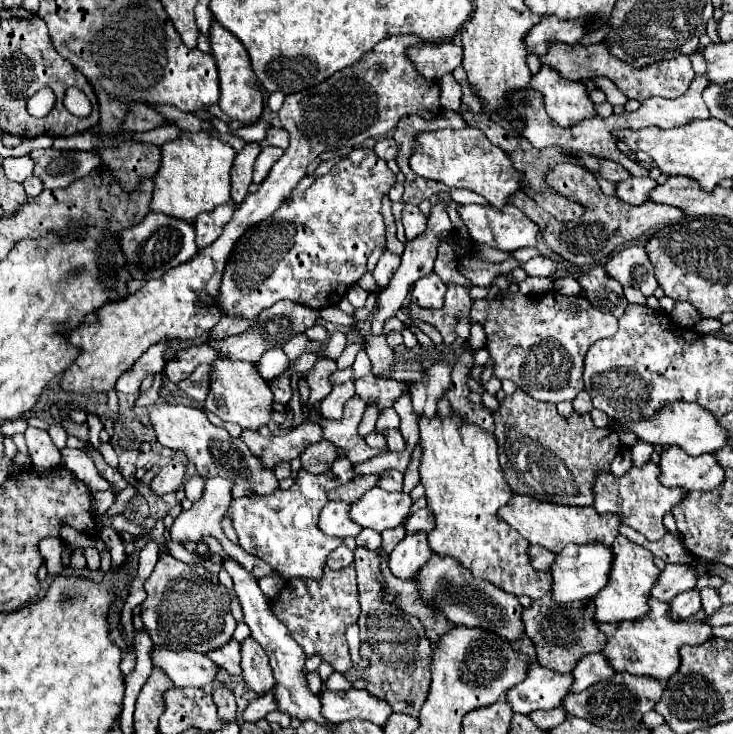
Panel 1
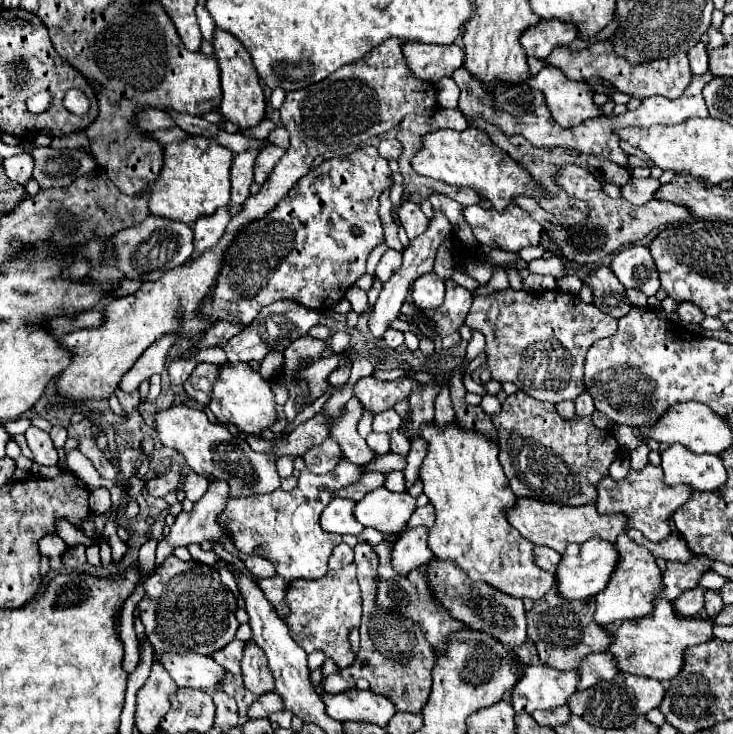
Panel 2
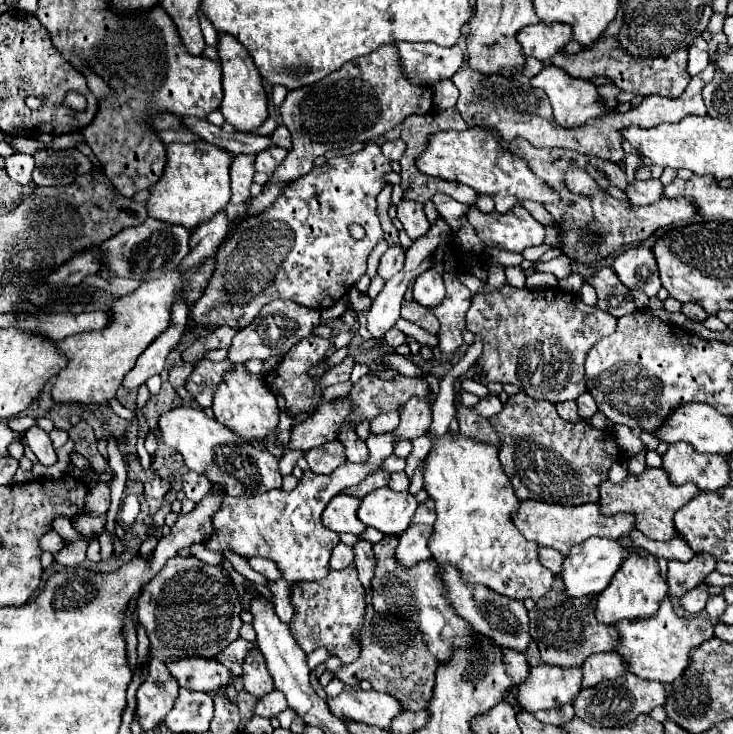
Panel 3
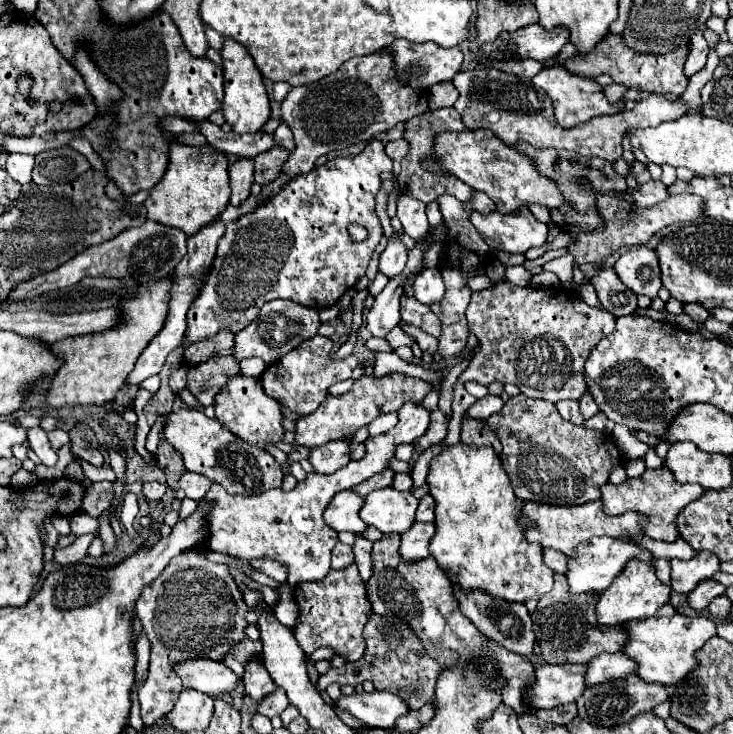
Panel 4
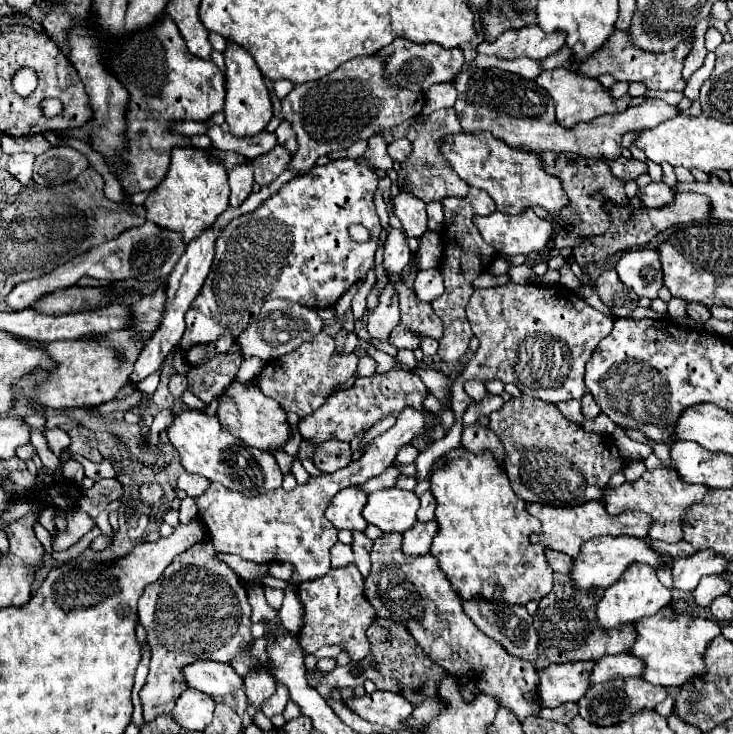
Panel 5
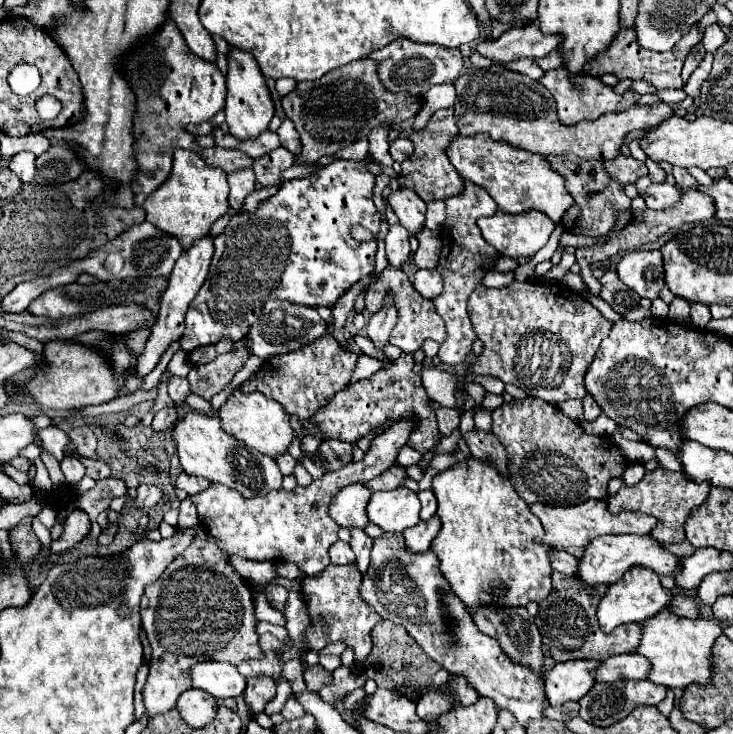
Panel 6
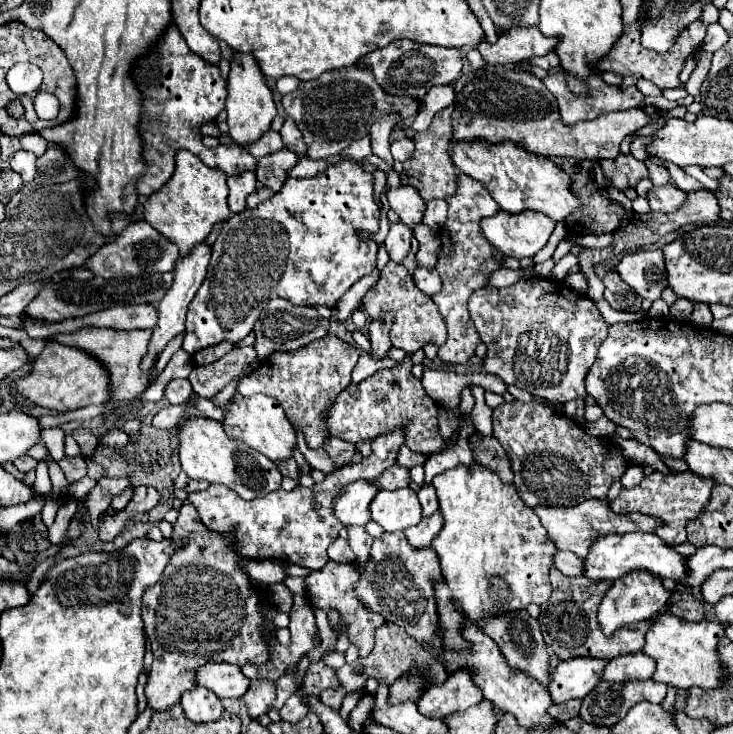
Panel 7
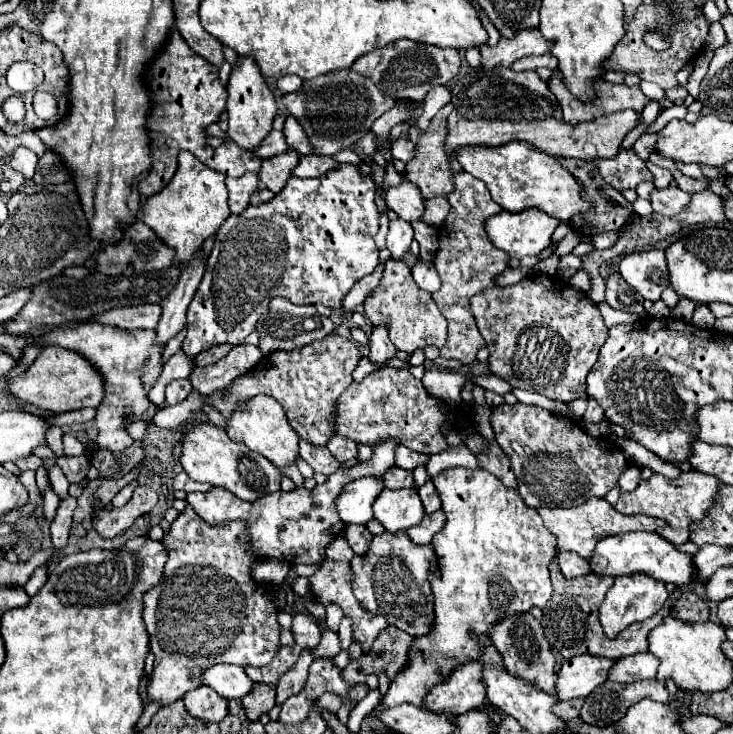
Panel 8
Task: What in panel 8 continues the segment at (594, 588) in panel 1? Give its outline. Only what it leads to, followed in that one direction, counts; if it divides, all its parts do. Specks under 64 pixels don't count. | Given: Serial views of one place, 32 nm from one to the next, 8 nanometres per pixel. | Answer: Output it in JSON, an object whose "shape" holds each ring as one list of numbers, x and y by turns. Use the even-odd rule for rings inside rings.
{"shape":[[626,532,626,534,602,538,596,544,596,550,592,552,592,558,588,558,588,562,590,562,590,574,594,576,614,576,616,578,616,576,626,576,634,572,644,572,656,580,672,582,676,586,690,586,694,578,692,556,678,552,674,544,666,542,656,532]]}

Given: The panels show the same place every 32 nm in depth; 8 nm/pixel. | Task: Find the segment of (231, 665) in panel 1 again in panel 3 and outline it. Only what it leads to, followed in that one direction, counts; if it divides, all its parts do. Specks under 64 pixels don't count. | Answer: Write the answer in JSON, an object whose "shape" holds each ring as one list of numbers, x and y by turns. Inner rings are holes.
{"shape":[[238,638,238,640,232,642,232,646,228,646,228,650,224,650,224,654,220,654,220,658,216,658,216,660,220,660,234,676,240,676,240,674,242,674,242,660,244,660,246,650,248,650,250,646,256,646,256,644]]}

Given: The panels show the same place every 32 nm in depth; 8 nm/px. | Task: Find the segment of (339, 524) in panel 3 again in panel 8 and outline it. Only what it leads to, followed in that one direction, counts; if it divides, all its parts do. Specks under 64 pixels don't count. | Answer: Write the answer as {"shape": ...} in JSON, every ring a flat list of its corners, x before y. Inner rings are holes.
{"shape":[[360,478,344,486,336,498,336,510,344,524,366,524,372,520,372,502,384,490,380,478]]}

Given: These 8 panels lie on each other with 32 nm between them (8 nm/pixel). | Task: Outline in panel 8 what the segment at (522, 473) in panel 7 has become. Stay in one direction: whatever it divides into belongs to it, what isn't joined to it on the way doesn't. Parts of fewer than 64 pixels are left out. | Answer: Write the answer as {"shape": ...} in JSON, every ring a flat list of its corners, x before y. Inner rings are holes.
{"shape":[[534,404,496,406,492,410,492,428,496,442,512,462,518,494,530,508,572,508,592,496,604,498,628,468,628,460,618,446,606,438,588,436,572,418,554,416]]}

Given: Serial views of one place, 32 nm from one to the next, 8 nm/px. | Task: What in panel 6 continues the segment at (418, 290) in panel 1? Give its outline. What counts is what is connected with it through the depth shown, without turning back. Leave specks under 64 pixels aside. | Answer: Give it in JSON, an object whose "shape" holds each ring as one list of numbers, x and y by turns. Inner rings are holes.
{"shape":[[418,270,414,274,414,288,420,292,422,298,432,300,442,294,442,278,438,270]]}

